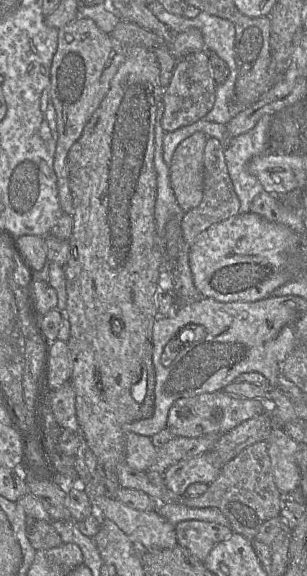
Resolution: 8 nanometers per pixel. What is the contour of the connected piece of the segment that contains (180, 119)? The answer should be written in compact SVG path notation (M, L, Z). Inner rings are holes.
M207 50L192 52L177 59L171 81L163 89L161 126L164 132L175 131L202 119L213 107L216 86Z

